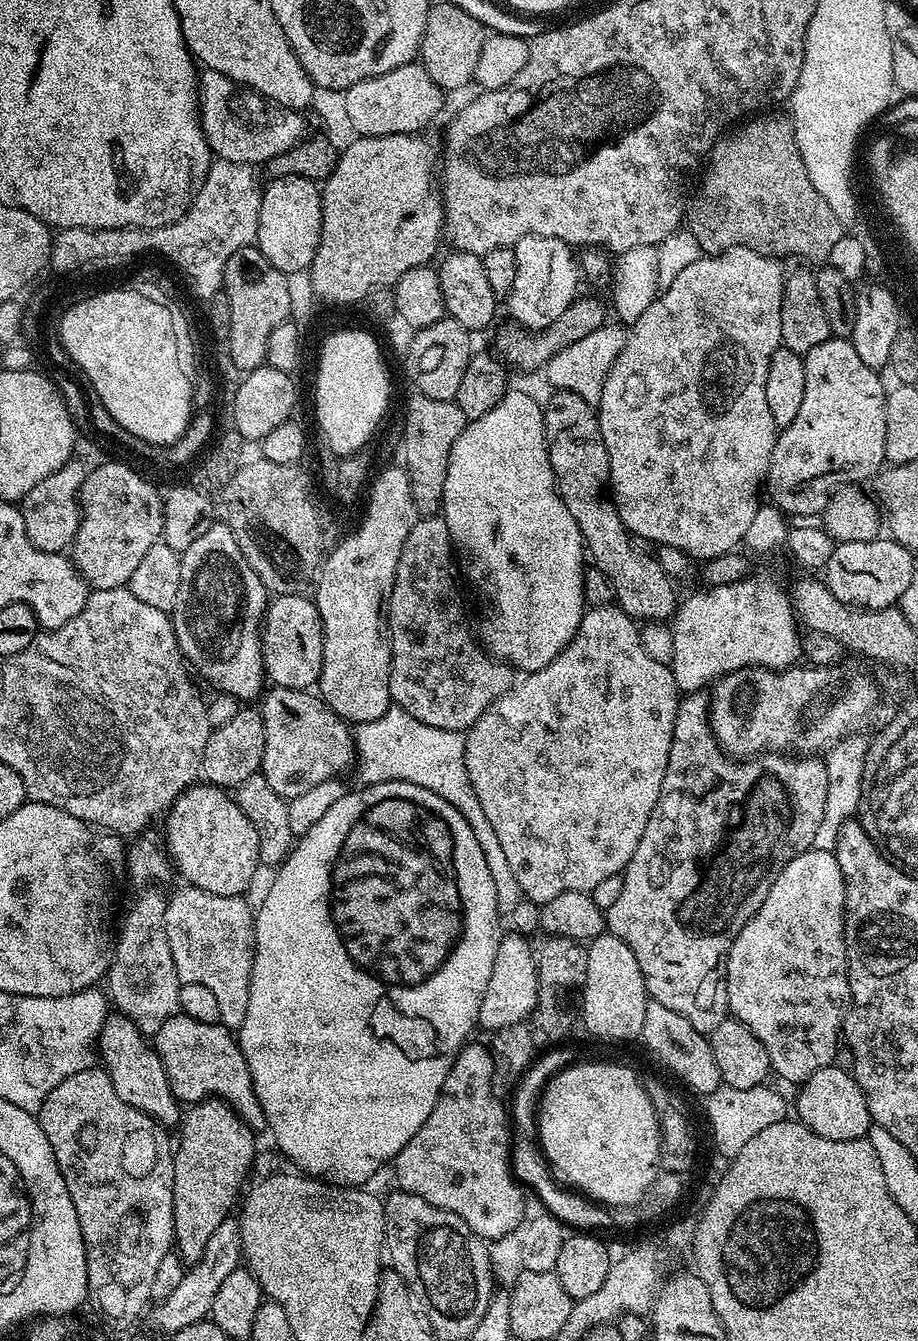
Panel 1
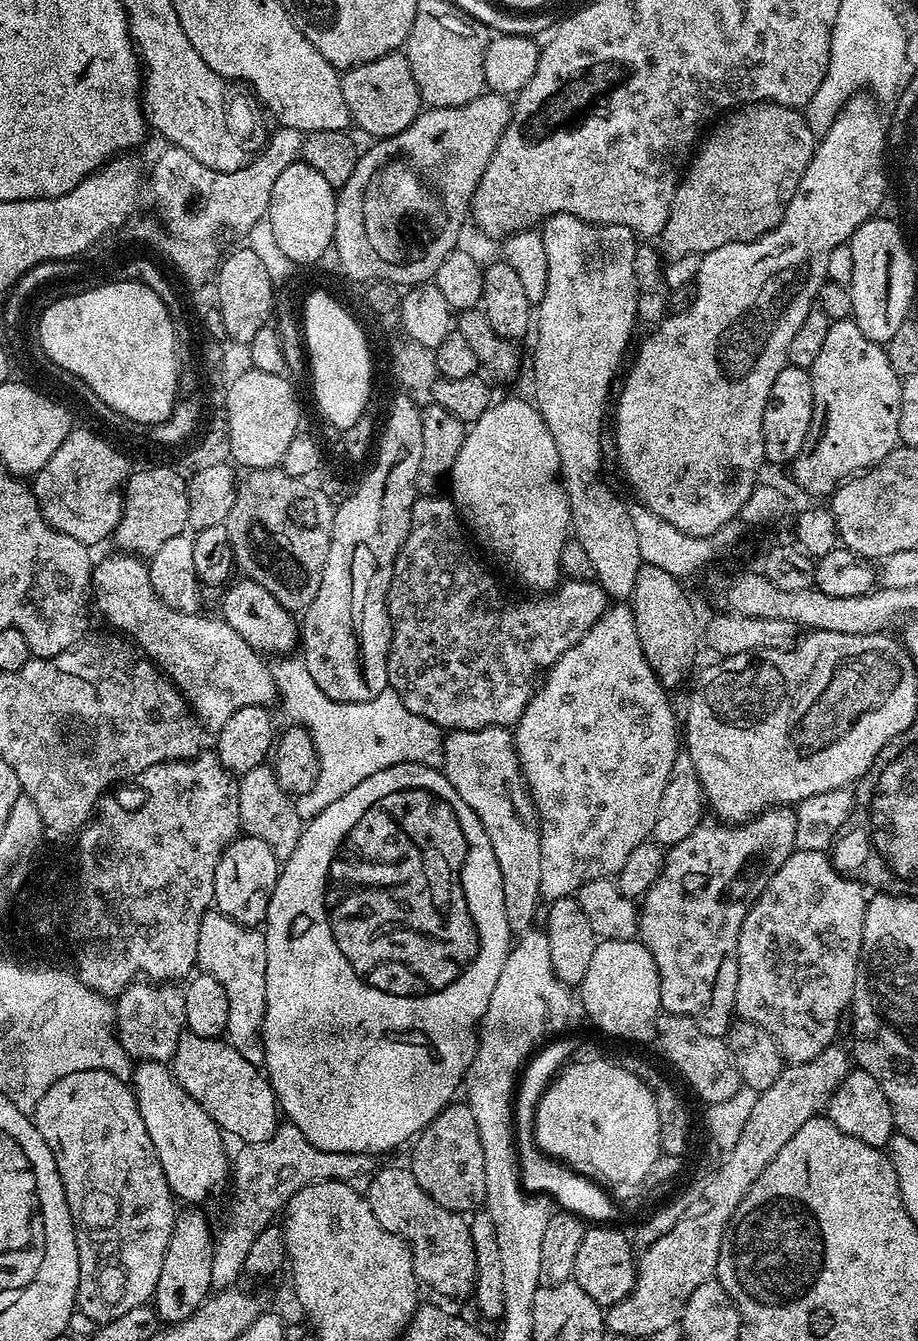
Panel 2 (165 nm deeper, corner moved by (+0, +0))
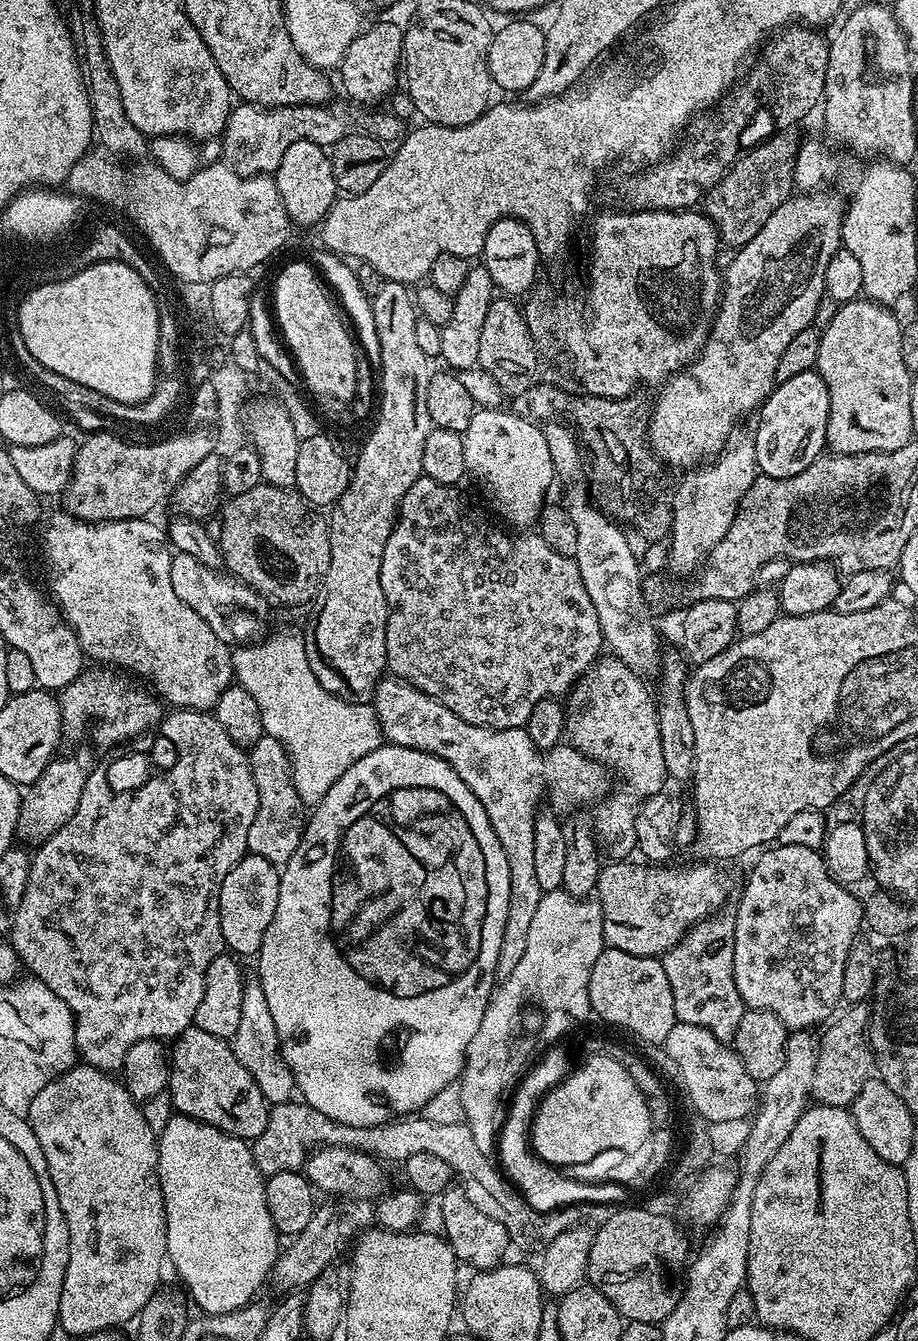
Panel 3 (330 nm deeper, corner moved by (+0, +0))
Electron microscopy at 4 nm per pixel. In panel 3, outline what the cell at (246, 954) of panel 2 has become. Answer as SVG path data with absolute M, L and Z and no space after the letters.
M245 979L242 1022L238 1022L238 1030L232 1035L230 1043L238 1062L242 1062L242 1066L246 1066L254 1082L258 1082L258 1090L262 1090L264 1099L269 1105L293 1099L296 1084L292 1081L287 1066L284 1065L284 1055L280 1053L280 1035L274 1026L274 1014L270 1014L270 1002L266 1002L264 987L259 979Z

